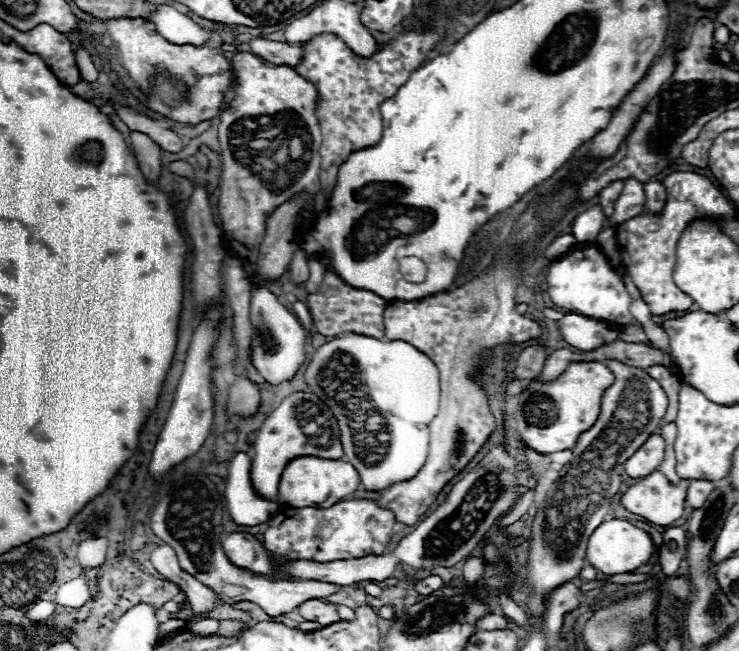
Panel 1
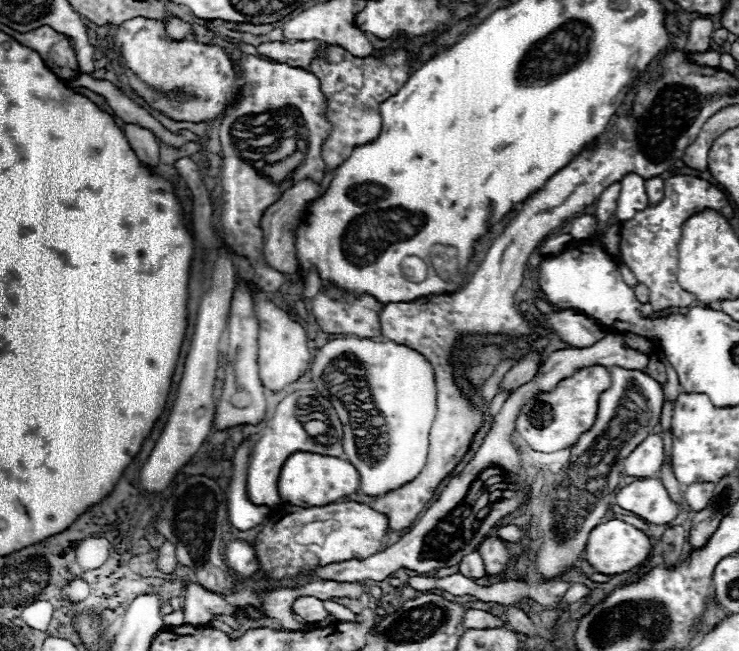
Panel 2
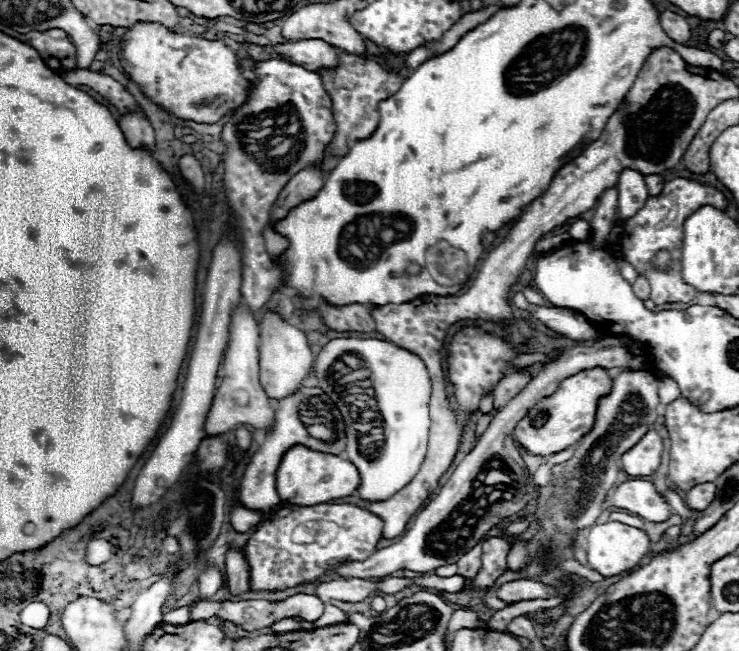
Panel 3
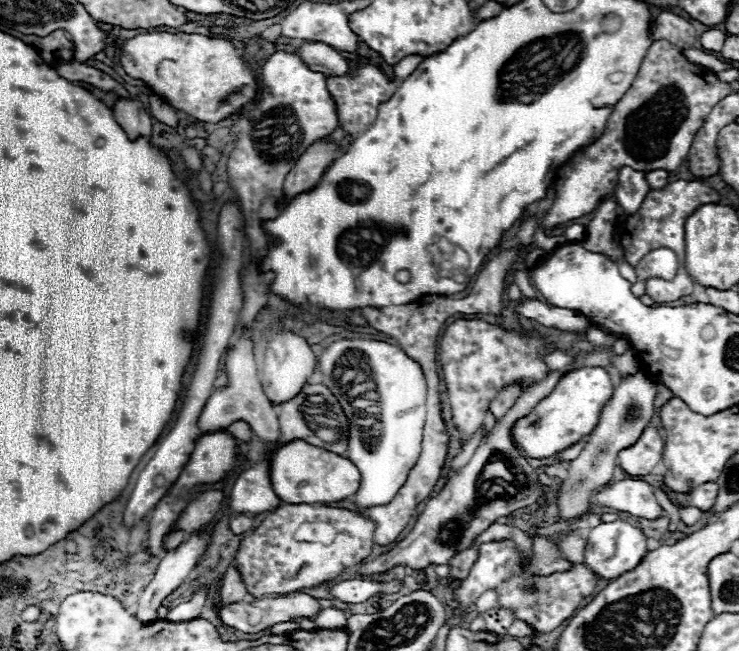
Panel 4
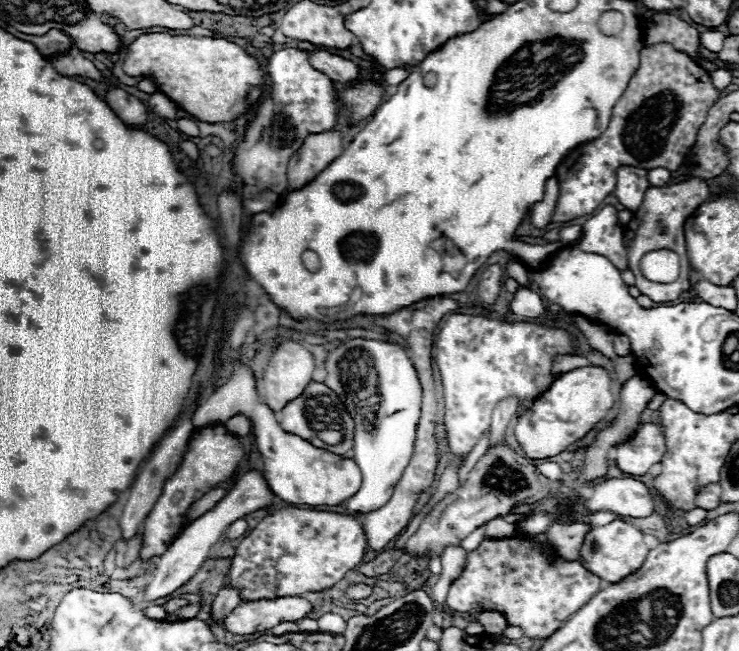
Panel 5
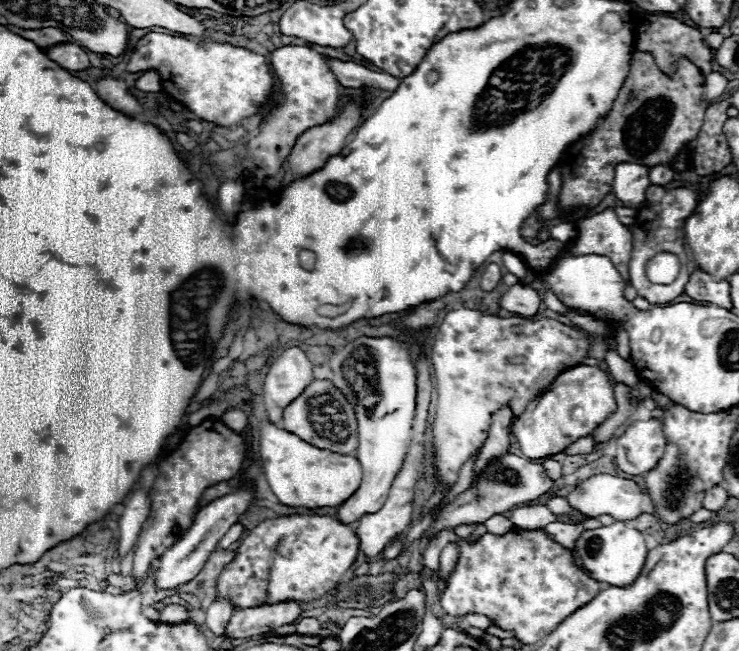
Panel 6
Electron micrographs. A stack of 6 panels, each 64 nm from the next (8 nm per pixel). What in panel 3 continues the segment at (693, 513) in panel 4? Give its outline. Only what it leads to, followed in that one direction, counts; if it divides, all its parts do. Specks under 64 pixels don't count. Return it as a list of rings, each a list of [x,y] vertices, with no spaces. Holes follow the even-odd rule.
[[[666,488],[666,498],[668,498],[668,502],[670,502],[670,506],[672,506],[672,510],[676,514],[680,514],[682,518],[690,518],[692,516],[692,510],[684,504],[682,496],[674,488]]]

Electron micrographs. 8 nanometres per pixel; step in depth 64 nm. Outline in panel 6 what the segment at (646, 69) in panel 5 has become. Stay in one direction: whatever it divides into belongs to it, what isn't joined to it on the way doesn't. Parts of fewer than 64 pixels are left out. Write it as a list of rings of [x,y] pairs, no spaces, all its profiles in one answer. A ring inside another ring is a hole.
[[[636,52],[630,64],[628,78],[620,88],[620,94],[608,114],[608,118],[586,138],[580,138],[560,158],[560,174],[562,174],[562,190],[558,194],[558,210],[560,216],[570,210],[584,206],[594,208],[602,202],[602,198],[612,192],[614,182],[614,166],[620,162],[632,162],[642,166],[672,166],[680,150],[696,140],[698,130],[704,122],[706,108],[710,102],[702,100],[706,86],[704,74],[688,60],[682,58],[676,62],[676,70],[672,76],[664,74],[650,52]],[[638,90],[638,96],[630,100],[630,94]]]

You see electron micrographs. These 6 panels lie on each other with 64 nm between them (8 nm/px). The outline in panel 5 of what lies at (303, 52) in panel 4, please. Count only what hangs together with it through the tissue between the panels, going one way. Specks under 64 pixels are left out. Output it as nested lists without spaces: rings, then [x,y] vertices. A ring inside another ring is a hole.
[[[312,50],[308,54],[310,54],[310,64],[316,70],[322,70],[324,74],[328,74],[328,78],[334,82],[354,82],[364,74],[364,70],[360,70],[354,62],[342,56],[330,54],[326,50]]]

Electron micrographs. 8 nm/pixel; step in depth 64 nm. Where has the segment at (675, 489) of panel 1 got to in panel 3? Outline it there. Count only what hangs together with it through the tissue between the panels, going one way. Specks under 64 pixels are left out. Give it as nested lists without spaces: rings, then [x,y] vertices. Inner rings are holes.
[[[628,480],[616,486],[608,492],[606,504],[624,508],[650,522],[664,522],[672,516],[670,504],[660,496],[654,482],[648,480]]]

